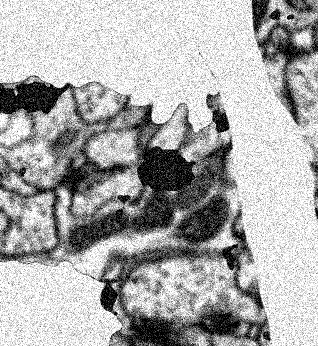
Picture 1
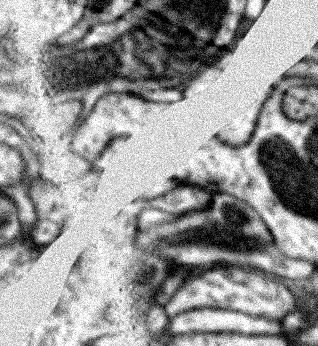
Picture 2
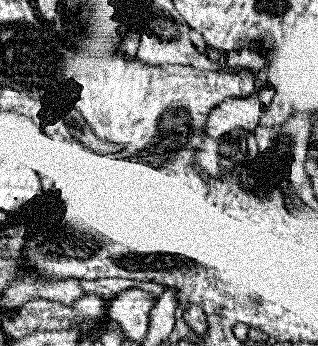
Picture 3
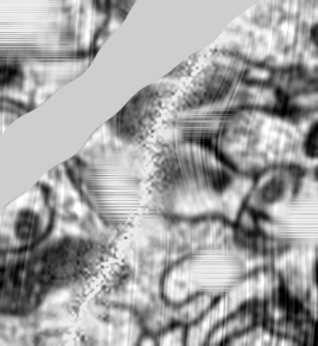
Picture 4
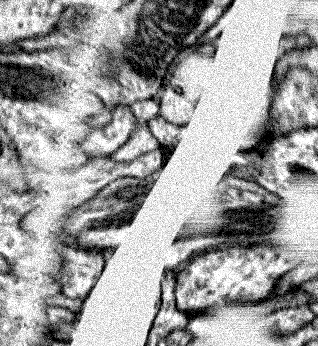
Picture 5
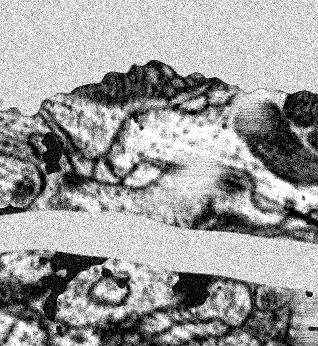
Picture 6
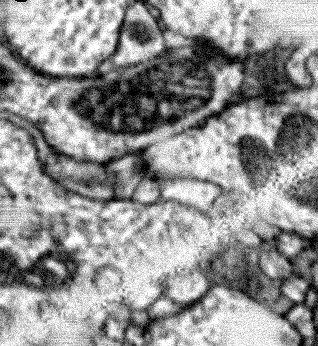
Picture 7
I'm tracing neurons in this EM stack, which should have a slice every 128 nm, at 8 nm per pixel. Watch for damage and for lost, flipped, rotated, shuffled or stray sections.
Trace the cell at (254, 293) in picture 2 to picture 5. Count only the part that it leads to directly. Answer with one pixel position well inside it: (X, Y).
(233, 275)

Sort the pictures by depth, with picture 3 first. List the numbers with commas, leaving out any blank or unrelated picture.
3, 4, 7, 6, 2, 5, 1

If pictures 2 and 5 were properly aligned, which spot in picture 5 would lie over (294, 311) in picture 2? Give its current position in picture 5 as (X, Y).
(282, 276)

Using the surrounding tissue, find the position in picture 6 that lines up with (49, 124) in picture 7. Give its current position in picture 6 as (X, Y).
(64, 102)

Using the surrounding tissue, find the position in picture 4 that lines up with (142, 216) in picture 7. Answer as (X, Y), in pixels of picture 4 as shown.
(177, 237)

